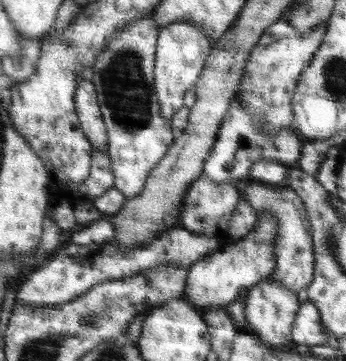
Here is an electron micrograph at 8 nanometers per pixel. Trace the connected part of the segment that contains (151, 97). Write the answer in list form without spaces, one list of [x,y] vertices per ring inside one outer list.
[[[153,16],[127,25],[108,47],[104,47],[104,51],[100,51],[88,76],[98,92],[99,104],[104,104],[115,187],[124,196],[132,198],[144,190],[151,171],[162,162],[177,133],[172,130],[171,121],[160,115],[155,91],[155,55],[160,28]]]

